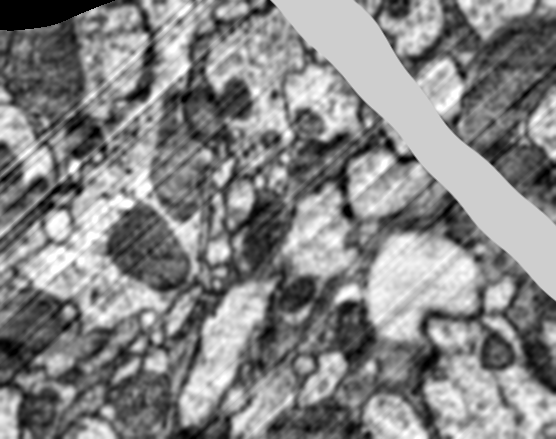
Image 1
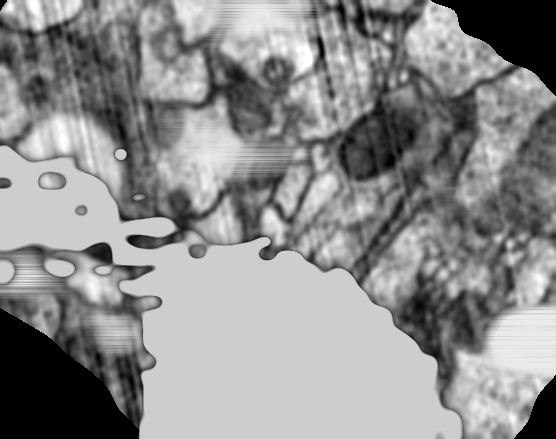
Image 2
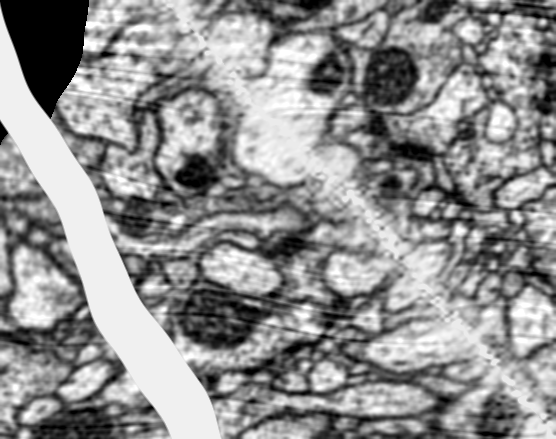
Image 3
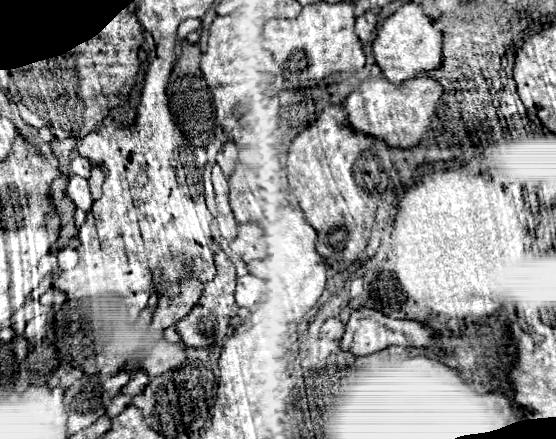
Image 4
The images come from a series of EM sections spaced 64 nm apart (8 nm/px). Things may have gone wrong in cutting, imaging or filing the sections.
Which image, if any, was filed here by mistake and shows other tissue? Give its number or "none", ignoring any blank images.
3

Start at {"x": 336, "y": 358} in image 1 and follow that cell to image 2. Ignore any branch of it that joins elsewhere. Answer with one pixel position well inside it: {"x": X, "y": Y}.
{"x": 96, "y": 283}

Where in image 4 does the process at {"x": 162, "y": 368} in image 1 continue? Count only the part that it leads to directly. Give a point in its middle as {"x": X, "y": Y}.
{"x": 166, "y": 356}

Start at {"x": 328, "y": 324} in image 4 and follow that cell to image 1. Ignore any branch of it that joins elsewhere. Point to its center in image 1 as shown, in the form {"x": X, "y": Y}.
{"x": 303, "y": 365}

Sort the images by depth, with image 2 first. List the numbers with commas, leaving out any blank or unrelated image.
2, 4, 1

